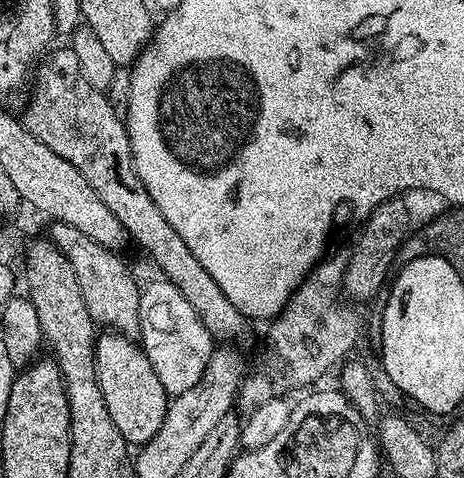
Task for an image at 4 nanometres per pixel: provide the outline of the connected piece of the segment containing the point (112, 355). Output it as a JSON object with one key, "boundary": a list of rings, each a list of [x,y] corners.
{"boundary":[[[111,331],[102,335],[97,337],[94,353],[96,378],[100,394],[104,394],[104,403],[108,405],[108,414],[112,414],[112,422],[116,422],[116,430],[124,434],[127,444],[131,446],[147,444],[149,440],[156,438],[156,430],[160,430],[164,422],[168,403],[164,386],[160,386],[160,378],[156,378],[152,362],[148,362],[141,347],[131,337]]]}

